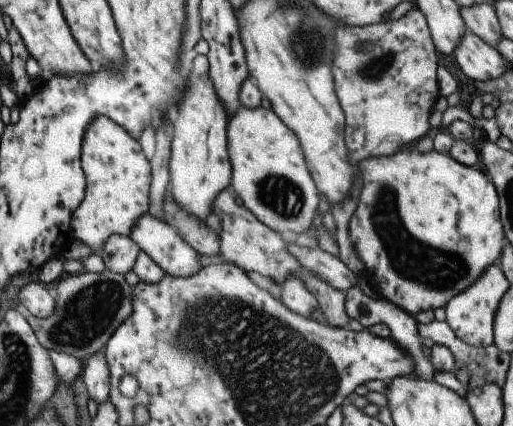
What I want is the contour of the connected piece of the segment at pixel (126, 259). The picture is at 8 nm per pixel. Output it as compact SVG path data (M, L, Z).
M111 234L97 255L104 261L105 269L123 275L133 268L139 251L137 244L128 236Z

